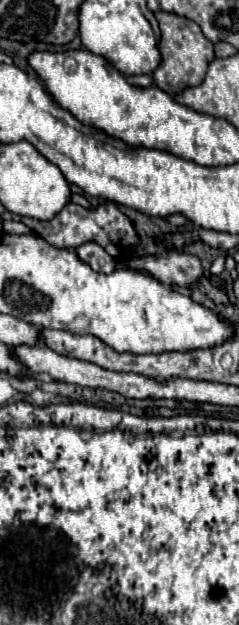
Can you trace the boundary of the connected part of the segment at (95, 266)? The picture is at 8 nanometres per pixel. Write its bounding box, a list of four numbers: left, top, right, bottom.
[76,242,116,274]

